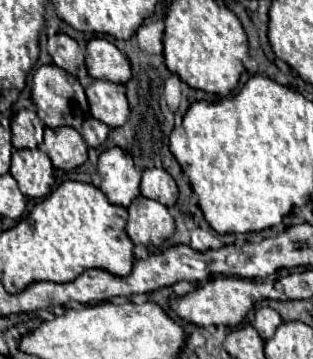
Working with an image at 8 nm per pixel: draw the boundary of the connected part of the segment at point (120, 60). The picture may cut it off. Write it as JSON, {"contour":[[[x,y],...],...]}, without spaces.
{"contour":[[[92,38],[86,46],[86,68],[96,80],[126,84],[130,80],[128,58],[108,40]]]}

